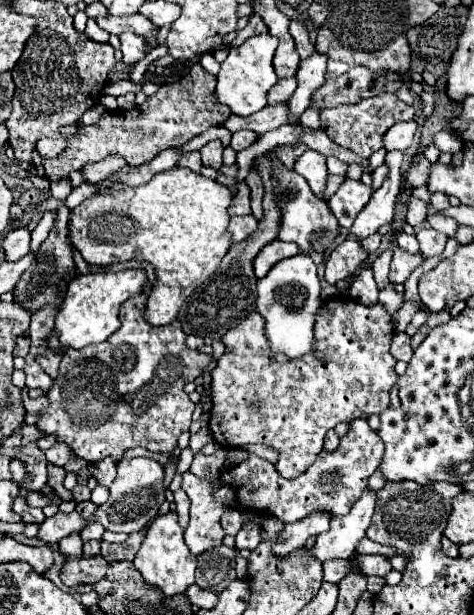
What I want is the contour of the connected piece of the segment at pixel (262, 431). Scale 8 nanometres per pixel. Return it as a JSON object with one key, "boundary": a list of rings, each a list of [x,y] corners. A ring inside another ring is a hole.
{"boundary":[[[330,298],[318,308],[312,346],[314,350],[324,352],[326,360],[316,360],[314,354],[304,354],[300,358],[278,364],[274,352],[270,350],[262,316],[258,312],[248,314],[222,338],[226,352],[218,358],[218,364],[212,370],[210,432],[214,442],[224,448],[242,448],[248,444],[272,446],[280,454],[276,470],[284,478],[300,476],[322,452],[322,440],[326,432],[332,430],[338,422],[352,422],[362,414],[370,416],[386,410],[390,402],[388,392],[398,378],[398,374],[394,372],[396,360],[388,352],[392,336],[392,318],[380,304],[364,306],[352,298]]]}

